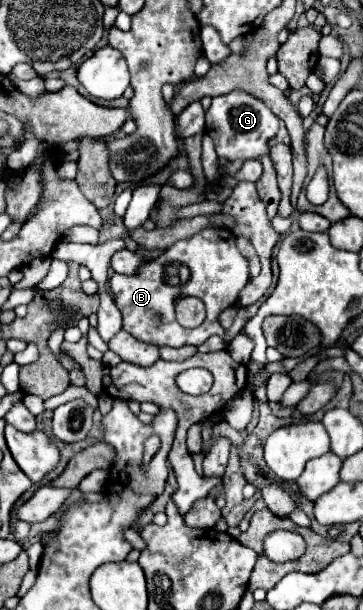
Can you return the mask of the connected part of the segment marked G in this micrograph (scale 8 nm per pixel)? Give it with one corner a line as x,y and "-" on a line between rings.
240,90
212,98
212,106
206,110
206,130
216,142
216,154
226,160
248,160
266,154
270,150
268,140
278,132
278,122
280,120
270,112
268,106
264,106
262,100

